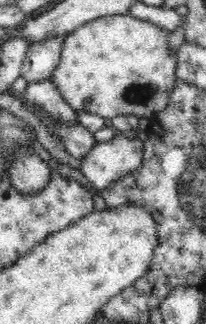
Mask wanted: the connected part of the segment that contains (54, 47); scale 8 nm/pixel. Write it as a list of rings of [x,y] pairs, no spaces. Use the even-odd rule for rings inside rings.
[[[65,35],[59,38],[46,39],[46,41],[30,44],[23,57],[22,79],[28,83],[49,79],[53,68],[60,59],[61,44]]]

